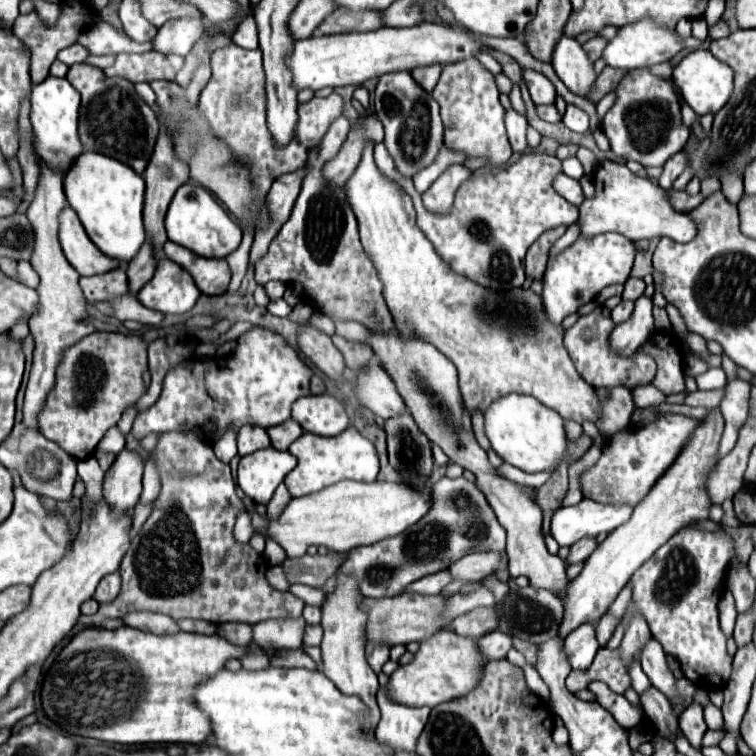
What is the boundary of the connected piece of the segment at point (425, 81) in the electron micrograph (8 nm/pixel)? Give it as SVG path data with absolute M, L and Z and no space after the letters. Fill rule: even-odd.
M430 64L430 66L418 66L412 70L414 80L426 90L432 92L434 86L438 84L438 78L442 74L442 64Z

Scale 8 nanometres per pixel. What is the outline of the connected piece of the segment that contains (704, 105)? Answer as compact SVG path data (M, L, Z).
M698 48L694 52L690 52L688 56L684 56L672 74L672 80L676 82L676 86L682 90L684 100L690 104L690 108L698 114L716 114L732 96L734 90L734 72L730 70L730 66L726 66L724 62L720 62L718 58L714 58L708 50Z

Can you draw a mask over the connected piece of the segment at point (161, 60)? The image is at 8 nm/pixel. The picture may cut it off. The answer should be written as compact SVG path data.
M118 54L110 68L104 68L106 76L130 78L132 82L152 82L152 80L174 80L184 58L176 54Z

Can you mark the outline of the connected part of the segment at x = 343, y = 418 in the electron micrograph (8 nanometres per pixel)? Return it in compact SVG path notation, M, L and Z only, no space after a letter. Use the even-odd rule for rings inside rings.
M330 394L298 398L292 406L292 418L302 430L318 436L336 436L350 424L342 402Z

